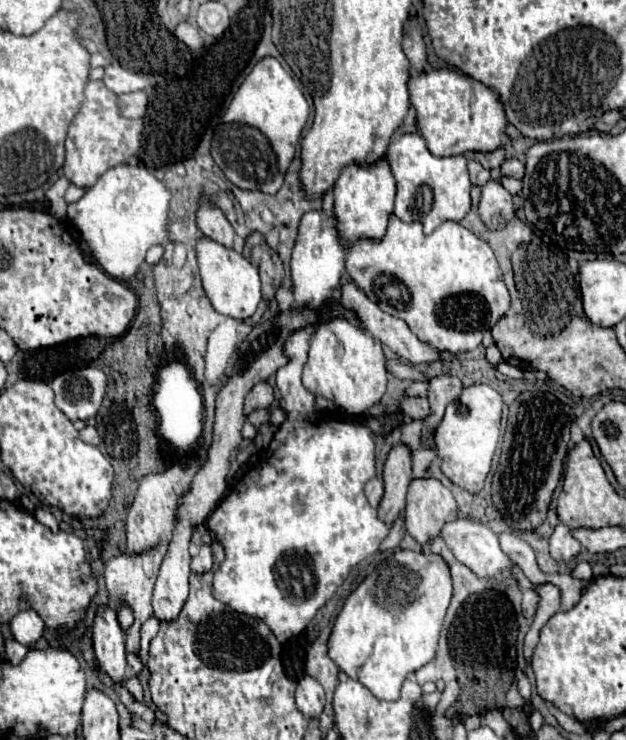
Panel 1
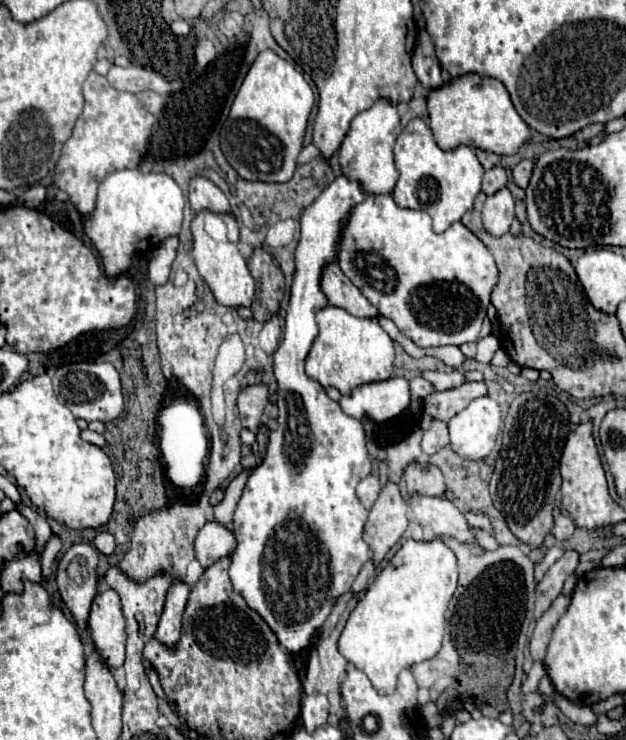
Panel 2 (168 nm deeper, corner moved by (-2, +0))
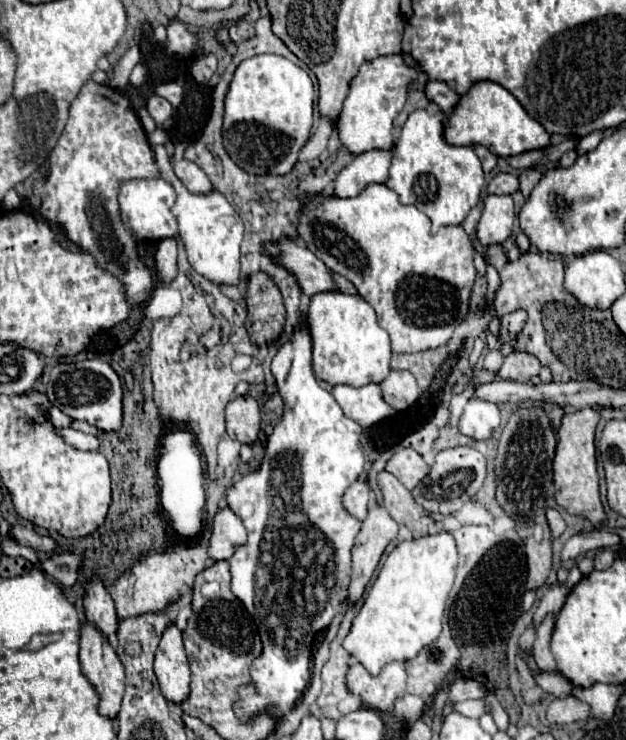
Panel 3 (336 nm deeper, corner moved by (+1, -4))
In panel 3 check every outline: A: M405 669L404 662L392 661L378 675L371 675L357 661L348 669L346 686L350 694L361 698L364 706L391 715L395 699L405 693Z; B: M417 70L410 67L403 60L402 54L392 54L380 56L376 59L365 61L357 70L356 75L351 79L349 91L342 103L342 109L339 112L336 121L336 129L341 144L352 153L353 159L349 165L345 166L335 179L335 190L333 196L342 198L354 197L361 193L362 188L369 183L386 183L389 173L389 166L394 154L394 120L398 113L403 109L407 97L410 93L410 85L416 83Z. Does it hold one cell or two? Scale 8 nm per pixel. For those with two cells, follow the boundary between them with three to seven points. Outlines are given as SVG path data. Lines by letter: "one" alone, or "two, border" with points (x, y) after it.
A: one
B: two, border (393, 148), (374, 147), (371, 150), (364, 150), (353, 156)

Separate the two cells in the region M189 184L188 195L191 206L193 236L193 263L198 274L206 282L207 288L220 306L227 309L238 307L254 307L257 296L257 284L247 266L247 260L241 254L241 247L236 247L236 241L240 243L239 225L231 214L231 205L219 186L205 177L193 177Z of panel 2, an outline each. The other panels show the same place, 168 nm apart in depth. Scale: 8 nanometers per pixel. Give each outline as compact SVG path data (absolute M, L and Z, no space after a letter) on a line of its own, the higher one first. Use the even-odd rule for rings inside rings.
M193 177L189 184L188 195L192 215L201 211L211 211L217 214L231 214L231 205L219 186L205 177Z
M201 211L192 215L191 231L193 236L193 263L198 274L206 282L207 288L220 306L227 309L238 307L254 307L257 296L257 284L247 266L247 260L241 254L239 225L233 214L217 214L211 211Z

